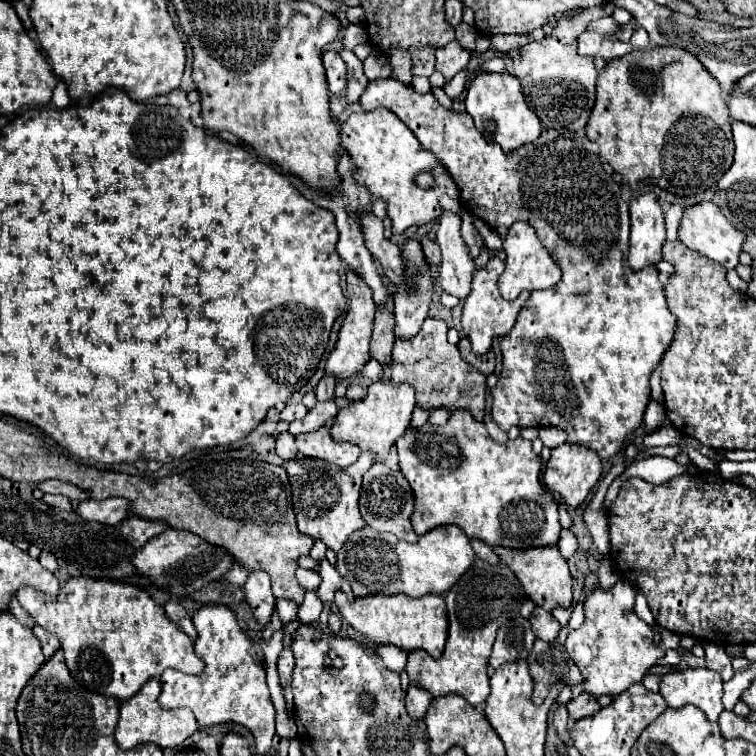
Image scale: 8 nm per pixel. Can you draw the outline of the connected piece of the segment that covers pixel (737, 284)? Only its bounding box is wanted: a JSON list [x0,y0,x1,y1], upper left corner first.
[727,270,747,293]

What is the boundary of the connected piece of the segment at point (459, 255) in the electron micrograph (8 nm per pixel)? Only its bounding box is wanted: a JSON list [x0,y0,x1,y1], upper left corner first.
[437,212,475,298]

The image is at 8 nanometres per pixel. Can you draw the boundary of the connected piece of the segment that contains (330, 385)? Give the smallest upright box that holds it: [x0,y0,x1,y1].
[315,376,337,402]

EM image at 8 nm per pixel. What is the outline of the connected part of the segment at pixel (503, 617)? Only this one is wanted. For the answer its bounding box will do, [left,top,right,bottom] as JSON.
[405,560,525,708]

